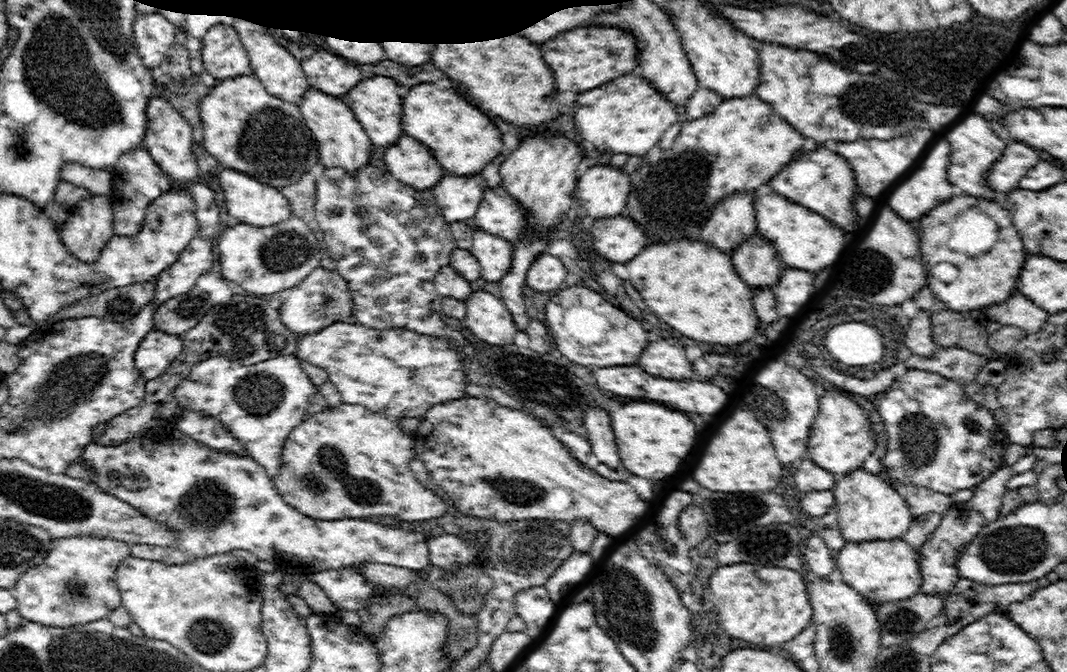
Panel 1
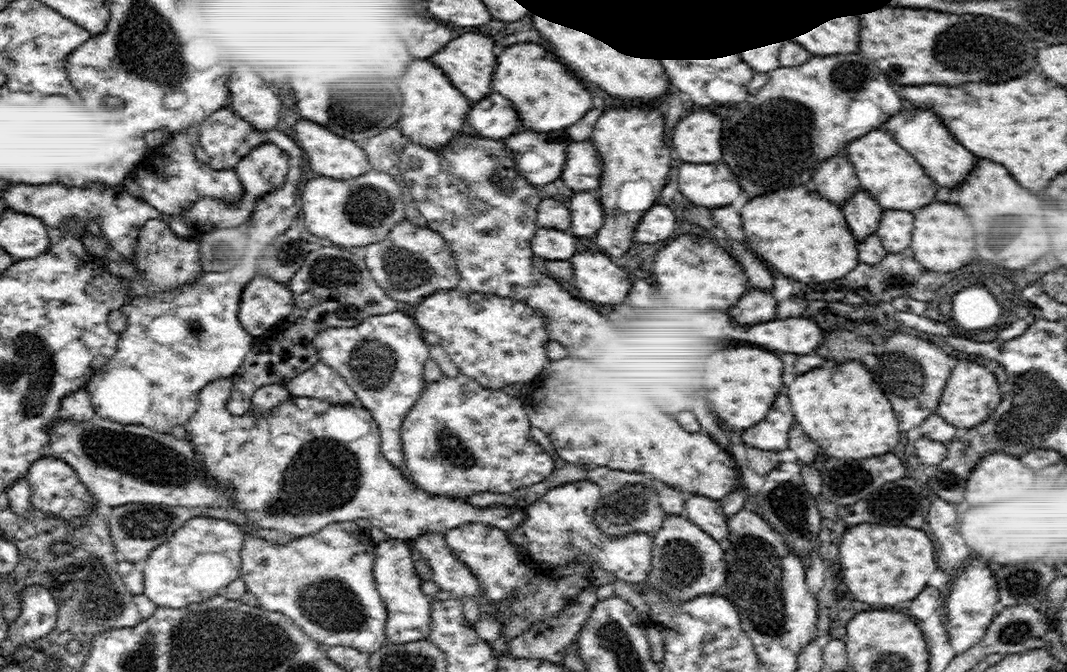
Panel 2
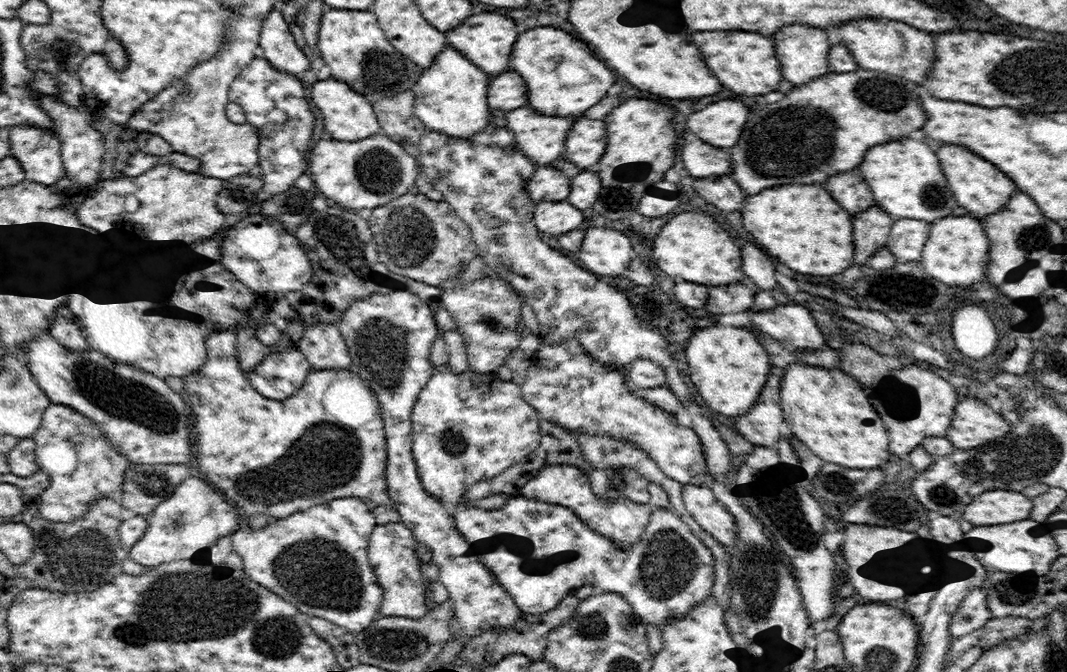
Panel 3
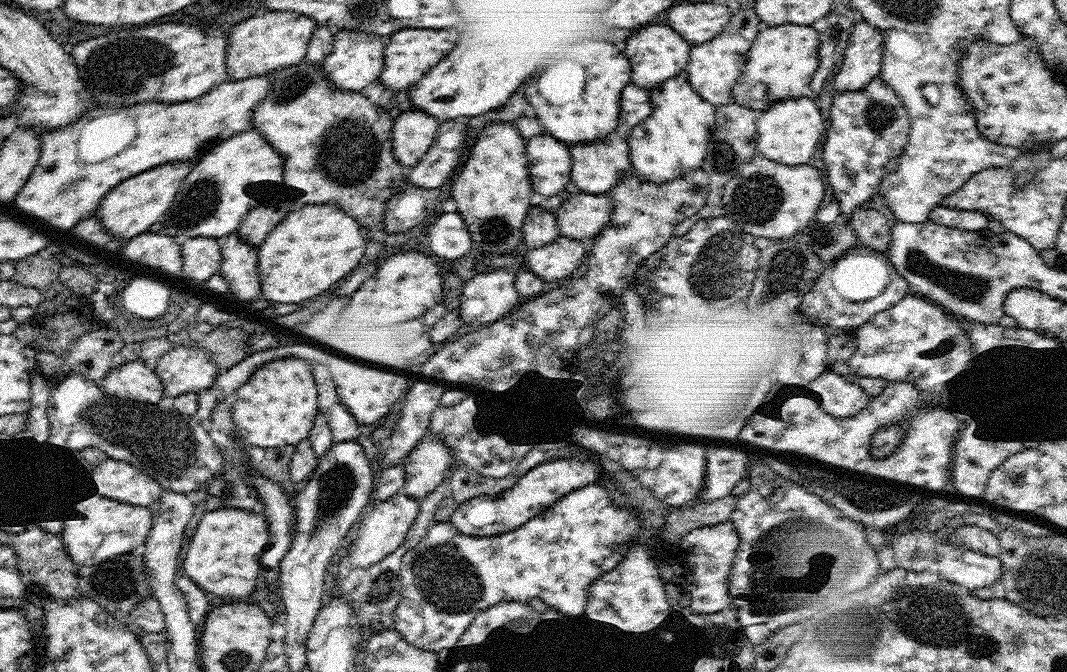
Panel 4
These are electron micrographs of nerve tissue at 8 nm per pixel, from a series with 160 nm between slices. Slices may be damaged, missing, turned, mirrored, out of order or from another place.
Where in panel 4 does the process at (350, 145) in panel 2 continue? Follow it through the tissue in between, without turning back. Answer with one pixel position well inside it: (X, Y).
(788, 133)

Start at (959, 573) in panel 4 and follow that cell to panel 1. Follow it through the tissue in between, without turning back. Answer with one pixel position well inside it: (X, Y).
(77, 584)

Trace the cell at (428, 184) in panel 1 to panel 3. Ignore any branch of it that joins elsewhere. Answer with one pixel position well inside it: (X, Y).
(507, 92)

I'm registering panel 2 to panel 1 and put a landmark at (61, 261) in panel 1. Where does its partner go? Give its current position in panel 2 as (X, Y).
(155, 218)

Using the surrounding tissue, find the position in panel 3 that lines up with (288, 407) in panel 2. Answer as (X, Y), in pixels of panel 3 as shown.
(295, 380)

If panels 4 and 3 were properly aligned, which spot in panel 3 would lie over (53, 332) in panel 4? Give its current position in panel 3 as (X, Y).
(1066, 385)

